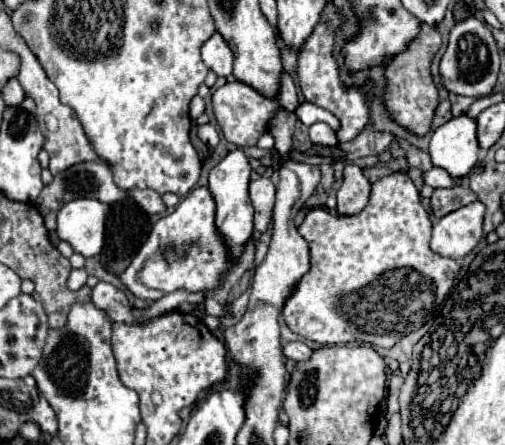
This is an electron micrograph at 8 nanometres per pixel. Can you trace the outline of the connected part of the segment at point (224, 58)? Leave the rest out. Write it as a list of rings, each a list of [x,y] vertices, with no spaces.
[[[214,34],[208,42],[204,42],[202,46],[202,62],[216,74],[222,78],[228,78],[232,74],[232,60],[234,54],[228,48],[228,44],[224,42],[224,38],[220,34]]]

